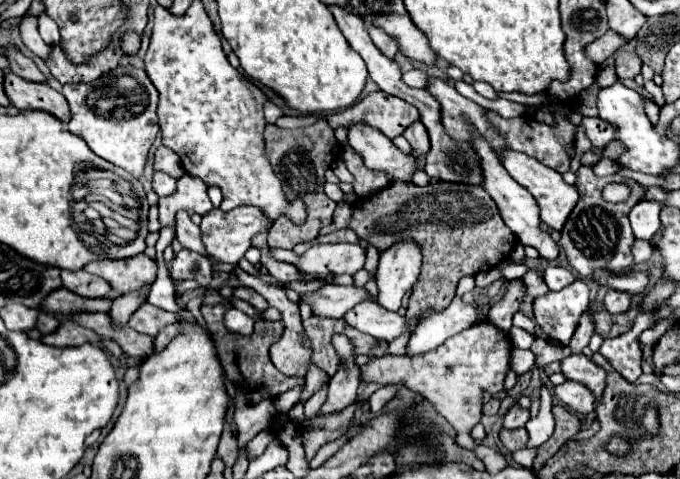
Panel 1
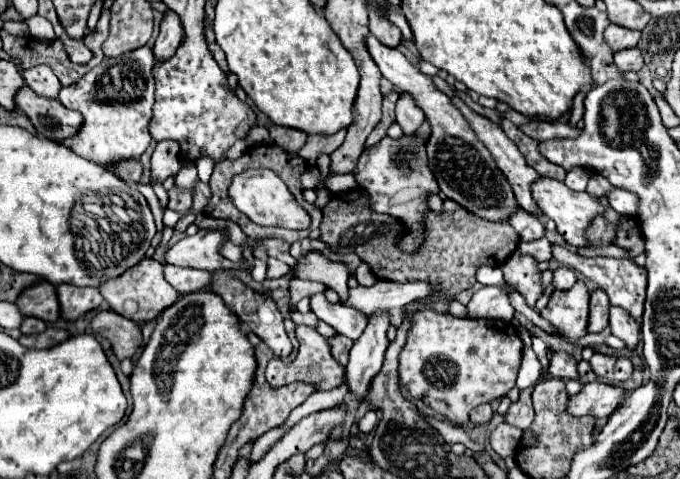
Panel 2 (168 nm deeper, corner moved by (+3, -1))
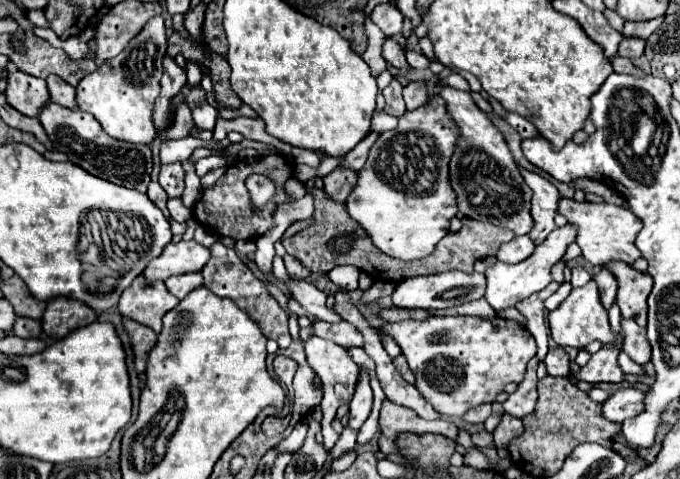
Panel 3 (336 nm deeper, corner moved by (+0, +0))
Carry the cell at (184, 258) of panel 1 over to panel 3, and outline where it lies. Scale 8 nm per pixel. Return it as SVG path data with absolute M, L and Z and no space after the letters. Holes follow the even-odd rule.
M189 272L189 274L173 276L165 284L167 284L171 294L175 294L179 300L183 300L191 290L203 286L203 274L201 272Z

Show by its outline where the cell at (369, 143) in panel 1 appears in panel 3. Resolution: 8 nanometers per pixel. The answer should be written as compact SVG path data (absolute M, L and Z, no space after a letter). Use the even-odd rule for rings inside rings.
M433 98L421 108L405 112L399 118L399 126L391 132L383 132L373 144L365 166L359 170L359 180L347 198L347 212L367 230L373 244L385 254L399 260L425 258L449 232L449 220L457 214L457 200L449 184L449 158L455 140L455 122L449 118L445 102Z

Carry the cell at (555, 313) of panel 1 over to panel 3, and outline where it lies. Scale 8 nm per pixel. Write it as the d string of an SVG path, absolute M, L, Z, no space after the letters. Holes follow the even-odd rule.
M595 280L587 282L585 288L573 288L571 294L561 302L559 308L555 308L553 312L549 312L549 328L551 328L551 336L559 346L573 346L573 348L585 348L589 342L599 340L601 344L609 344L613 340L617 340L621 344L621 334L613 334L609 328L609 320L607 320L607 312L601 306L599 300L599 292L597 292L597 284Z

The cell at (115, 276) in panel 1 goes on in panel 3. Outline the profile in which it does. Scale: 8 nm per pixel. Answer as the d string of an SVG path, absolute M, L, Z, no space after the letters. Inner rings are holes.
M139 274L133 284L121 294L119 312L149 326L153 332L159 332L163 314L177 304L179 300L167 290L165 282L149 282L143 274Z

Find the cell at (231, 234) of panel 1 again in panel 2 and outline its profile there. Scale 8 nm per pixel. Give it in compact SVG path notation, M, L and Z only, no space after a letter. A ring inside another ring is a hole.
M198 231L194 237L184 237L182 241L174 243L164 259L170 265L178 267L190 267L190 269L204 269L204 271L216 271L216 269L232 269L251 272L246 260L234 263L224 259L218 249L220 243L226 241L226 235L220 231Z

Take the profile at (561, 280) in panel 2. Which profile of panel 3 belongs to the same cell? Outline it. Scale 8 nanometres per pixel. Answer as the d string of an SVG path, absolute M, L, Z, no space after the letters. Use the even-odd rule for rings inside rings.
M581 266L571 268L571 284L573 286L585 286L589 280L591 280L591 274L585 268L581 268Z

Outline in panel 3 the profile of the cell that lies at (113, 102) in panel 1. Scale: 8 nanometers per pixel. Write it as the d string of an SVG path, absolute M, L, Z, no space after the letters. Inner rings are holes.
M151 18L145 30L113 60L105 60L93 74L87 74L77 86L77 108L95 116L103 130L123 142L151 144L157 136L153 124L153 106L159 96L161 58L167 50L163 18Z

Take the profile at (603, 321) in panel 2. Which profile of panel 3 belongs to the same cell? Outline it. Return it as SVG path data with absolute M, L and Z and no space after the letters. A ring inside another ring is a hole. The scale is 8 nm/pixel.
M605 268L593 276L593 280L599 286L599 296L601 296L601 304L605 306L605 310L611 310L613 302L615 302L615 294L617 294L617 280L613 278L613 274L609 274Z

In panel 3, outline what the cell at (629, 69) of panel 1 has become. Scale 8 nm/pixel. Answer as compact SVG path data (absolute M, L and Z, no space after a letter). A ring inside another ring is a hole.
M623 38L619 44L619 56L625 56L629 60L637 60L643 56L645 40L641 38Z

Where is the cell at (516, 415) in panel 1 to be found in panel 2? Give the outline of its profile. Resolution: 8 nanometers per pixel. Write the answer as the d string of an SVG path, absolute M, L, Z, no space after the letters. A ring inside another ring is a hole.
M532 387L520 391L520 399L516 403L510 405L508 413L506 413L506 423L520 427L520 429L528 429L530 423L534 421L534 407L532 407Z

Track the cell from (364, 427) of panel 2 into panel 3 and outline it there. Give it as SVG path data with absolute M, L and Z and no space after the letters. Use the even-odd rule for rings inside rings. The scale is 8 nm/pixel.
M345 428L343 434L339 436L337 444L333 446L333 458L339 458L343 452L353 450L355 448L355 442L357 442L357 432L355 430L351 432L351 428Z

